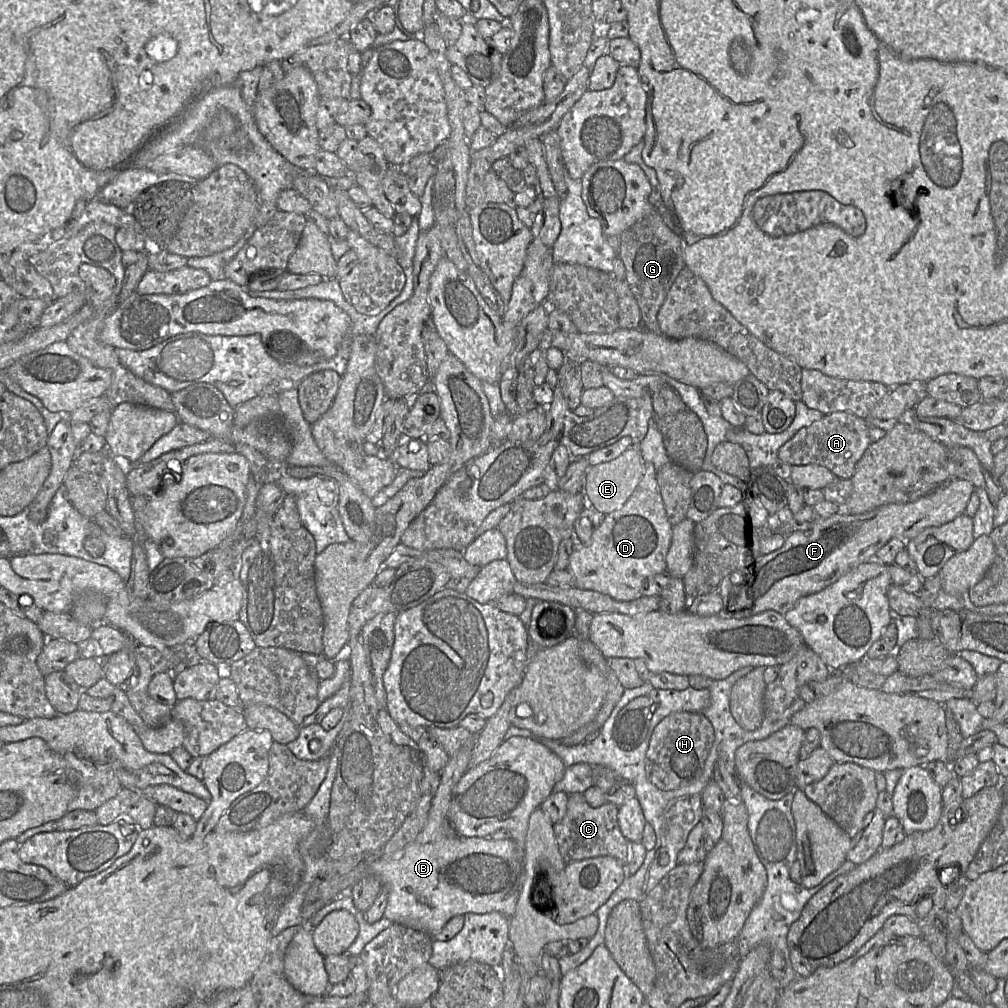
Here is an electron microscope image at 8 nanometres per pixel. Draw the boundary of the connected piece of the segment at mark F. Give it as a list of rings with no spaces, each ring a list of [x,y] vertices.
[[[951,478],[935,491],[914,502],[884,504],[861,514],[835,513],[828,518],[817,518],[809,529],[795,531],[786,536],[785,543],[779,550],[762,555],[750,566],[725,576],[716,589],[722,598],[722,609],[718,616],[723,619],[740,619],[768,610],[785,614],[794,608],[800,598],[822,591],[849,571],[874,560],[878,550],[890,540],[911,540],[928,527],[944,525],[964,514],[974,492],[975,487],[971,482]]]

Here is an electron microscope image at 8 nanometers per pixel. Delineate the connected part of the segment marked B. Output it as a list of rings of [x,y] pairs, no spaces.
[[[470,736],[440,773],[441,782],[432,798],[431,809],[422,831],[391,858],[371,863],[368,875],[377,877],[388,891],[384,916],[428,933],[434,939],[454,916],[498,911],[511,919],[524,881],[524,850],[512,839],[463,837],[449,819],[452,792],[467,772],[477,736]]]

